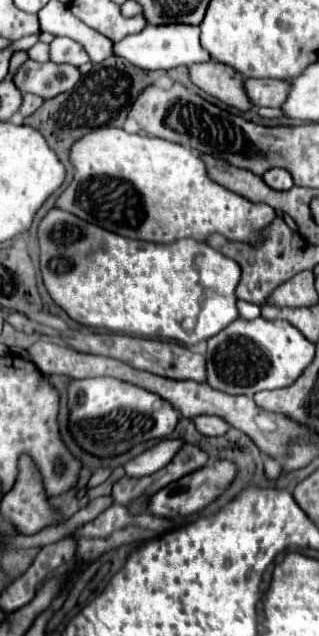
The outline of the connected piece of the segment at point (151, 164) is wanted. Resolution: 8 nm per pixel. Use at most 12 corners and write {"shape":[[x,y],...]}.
{"shape":[[102,126],[54,206],[126,238],[254,244],[276,216],[194,150]]}

